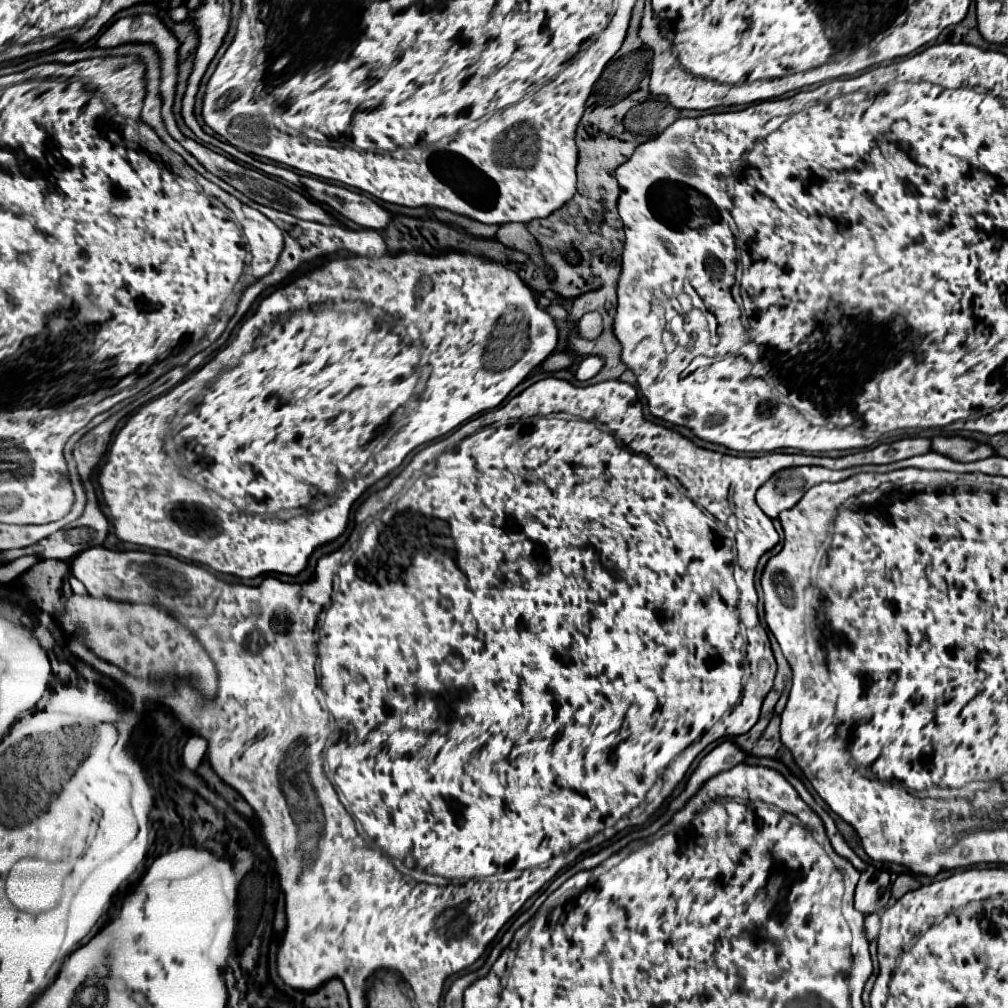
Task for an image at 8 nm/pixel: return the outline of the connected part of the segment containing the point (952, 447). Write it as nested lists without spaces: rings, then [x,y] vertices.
[[[934,437],[932,451],[964,463],[992,457],[992,447],[976,443],[972,439],[964,439],[964,437]]]

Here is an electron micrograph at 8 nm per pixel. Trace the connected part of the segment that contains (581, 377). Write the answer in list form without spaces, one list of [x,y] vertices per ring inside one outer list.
[[[591,355],[587,356],[580,363],[579,367],[575,373],[576,379],[578,381],[588,381],[588,379],[592,379],[602,369],[603,361],[600,357]]]

